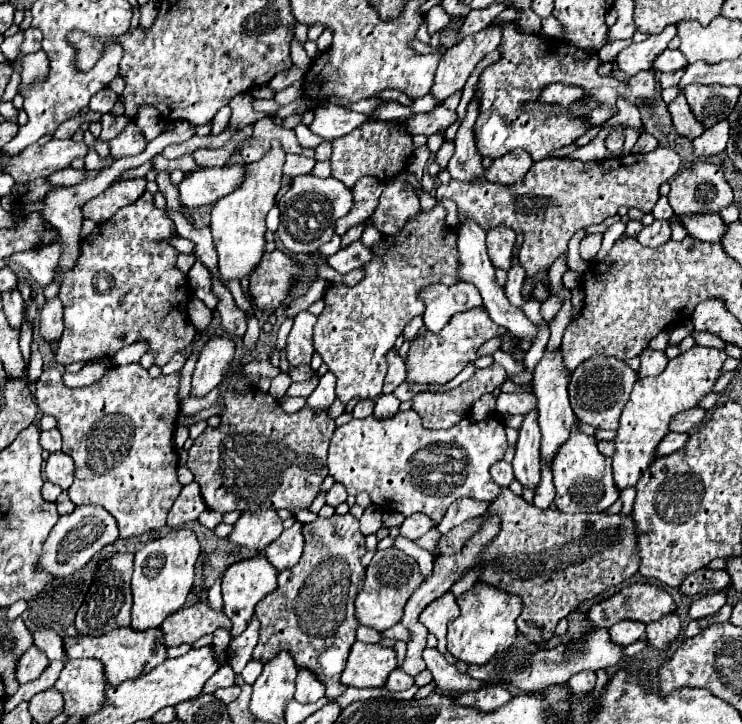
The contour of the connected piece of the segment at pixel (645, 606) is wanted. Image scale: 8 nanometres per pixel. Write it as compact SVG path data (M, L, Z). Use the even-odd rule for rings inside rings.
M632 584L612 598L594 604L586 616L596 628L610 628L620 620L636 620L642 624L660 620L668 612L676 612L672 596L654 584Z

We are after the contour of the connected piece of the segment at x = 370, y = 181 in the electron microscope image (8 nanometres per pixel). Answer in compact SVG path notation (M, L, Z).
M364 176L364 178L360 178L354 184L352 194L354 194L354 204L352 204L350 212L346 216L342 216L342 218L336 220L334 232L338 236L342 236L352 226L362 224L376 210L378 198L382 194L382 184L376 178L372 178L372 176Z

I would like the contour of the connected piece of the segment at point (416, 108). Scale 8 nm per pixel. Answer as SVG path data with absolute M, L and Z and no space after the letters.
M426 94L426 96L422 96L422 98L416 98L410 106L410 109L413 110L414 113L428 113L436 108L436 104L440 104L440 102L438 102L438 100L432 100L430 94Z

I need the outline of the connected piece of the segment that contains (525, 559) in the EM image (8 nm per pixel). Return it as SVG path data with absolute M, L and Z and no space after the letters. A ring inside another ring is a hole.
M502 488L502 494L490 502L486 516L490 514L502 518L502 528L484 550L484 562L488 566L480 580L518 594L524 600L520 632L532 644L550 640L556 624L582 602L620 586L638 572L638 544L632 516L540 510L526 504L526 500L510 492L510 488Z

